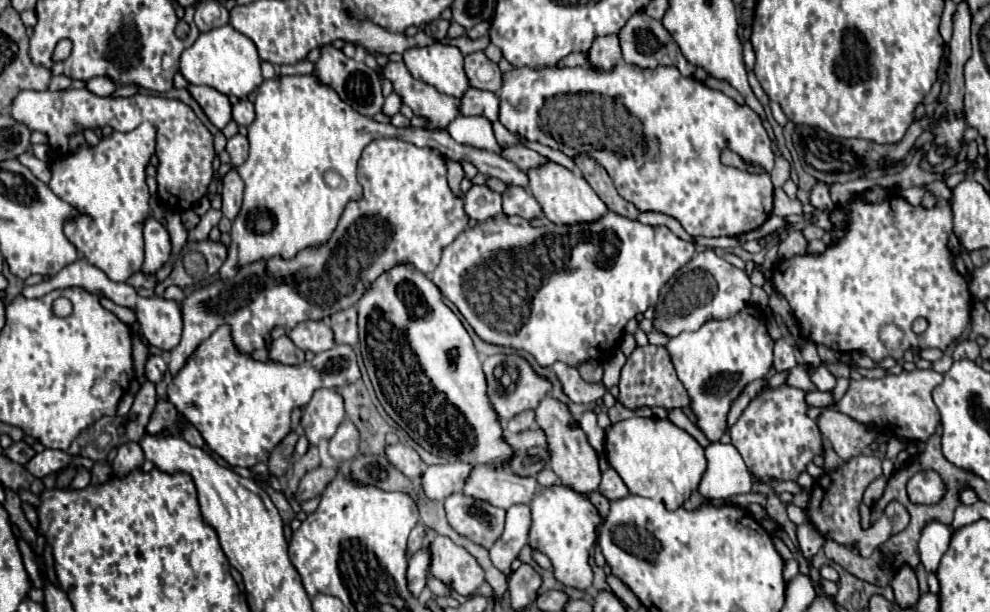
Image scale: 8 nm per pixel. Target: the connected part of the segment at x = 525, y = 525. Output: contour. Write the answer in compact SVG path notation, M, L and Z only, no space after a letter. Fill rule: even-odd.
M512 505L506 513L506 529L490 549L490 559L494 567L498 567L504 575L510 575L510 563L528 543L528 531L530 531L530 507Z

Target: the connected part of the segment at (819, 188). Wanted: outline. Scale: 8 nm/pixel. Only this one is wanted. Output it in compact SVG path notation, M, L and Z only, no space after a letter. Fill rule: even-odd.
M816 183L816 187L812 189L812 205L816 209L822 209L822 211L832 211L834 209L834 203L830 199L830 185L826 183Z

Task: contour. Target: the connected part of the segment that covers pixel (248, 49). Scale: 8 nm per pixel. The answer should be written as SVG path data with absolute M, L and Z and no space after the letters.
M232 25L200 33L196 43L182 53L180 73L192 85L208 85L224 95L236 97L246 97L262 83L260 57L256 55L256 45L246 35L240 35L240 31L236 31Z

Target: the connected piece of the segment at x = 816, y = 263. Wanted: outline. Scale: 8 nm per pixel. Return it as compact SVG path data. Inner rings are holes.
M890 195L890 199L884 199L882 203L868 203L864 201L862 197L854 199L852 203L848 203L846 207L842 207L842 211L846 211L848 219L850 219L850 235L842 237L836 245L828 247L822 255L800 255L800 257L790 257L790 259L784 259L780 261L774 269L772 269L772 285L774 289L786 297L786 301L790 303L792 311L794 311L794 317L802 329L802 333L806 335L806 339L814 341L814 343L822 343L834 351L860 351L868 357L872 357L874 361L880 361L884 357L894 357L894 359L900 359L902 353L906 349L926 349L926 347L938 347L938 349L946 349L952 341L956 341L964 327L970 323L970 291L968 291L968 279L958 275L954 265L952 265L952 255L948 251L948 233L952 231L952 211L948 205L940 205L940 207L934 207L934 209L922 209L922 207L912 207L908 205L902 197L896 197L896 195ZM918 317L924 317L928 319L928 329L922 333L922 335L916 335L912 331L912 323L918 319ZM884 325L896 325L898 329L904 331L904 339L902 343L898 345L898 349L886 349L886 345L880 341L880 329Z

